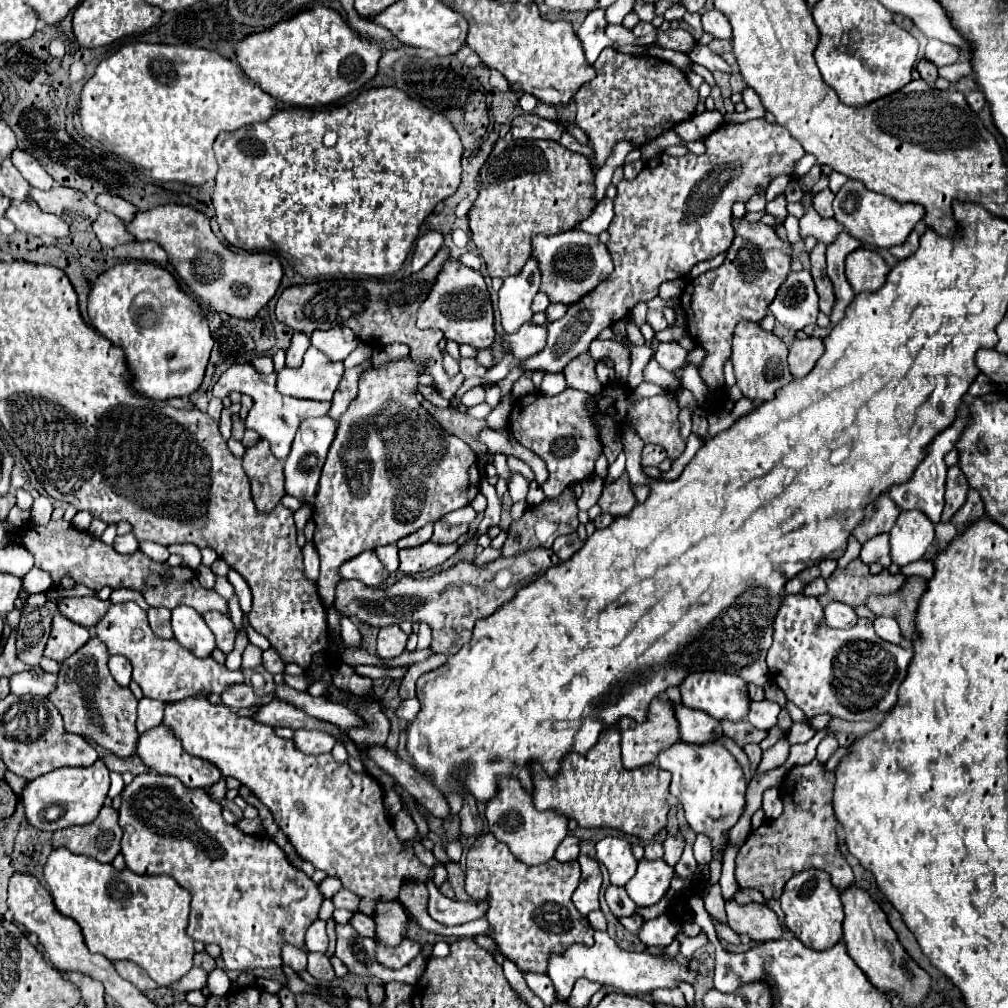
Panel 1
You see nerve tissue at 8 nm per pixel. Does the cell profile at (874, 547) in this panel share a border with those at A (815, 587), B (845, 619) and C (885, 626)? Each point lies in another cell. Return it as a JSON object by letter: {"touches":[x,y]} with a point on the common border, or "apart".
{"A":"apart","B":"apart","C":"apart"}

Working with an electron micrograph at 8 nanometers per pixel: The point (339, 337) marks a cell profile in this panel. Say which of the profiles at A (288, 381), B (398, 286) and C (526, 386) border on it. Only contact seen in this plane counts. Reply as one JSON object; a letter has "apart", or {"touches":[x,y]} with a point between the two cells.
{"A":{"touches":[324,354]},"B":{"touches":[339,325]},"C":"apart"}

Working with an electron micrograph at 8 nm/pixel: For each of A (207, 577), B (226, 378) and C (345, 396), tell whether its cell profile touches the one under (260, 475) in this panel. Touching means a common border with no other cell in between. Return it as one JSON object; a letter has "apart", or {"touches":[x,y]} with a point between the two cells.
{"A":"apart","B":{"touches":[271,449]},"C":"apart"}

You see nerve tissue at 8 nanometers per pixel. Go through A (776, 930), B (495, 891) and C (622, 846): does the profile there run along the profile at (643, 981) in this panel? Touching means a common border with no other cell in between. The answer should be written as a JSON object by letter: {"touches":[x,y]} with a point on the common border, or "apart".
{"A":"apart","B":{"touches":[556,953]},"C":"apart"}

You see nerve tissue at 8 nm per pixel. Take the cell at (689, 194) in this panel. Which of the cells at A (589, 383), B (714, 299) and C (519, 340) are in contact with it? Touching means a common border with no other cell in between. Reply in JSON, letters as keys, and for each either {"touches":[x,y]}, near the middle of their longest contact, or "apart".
{"A":{"touches":[573,359]},"B":{"touches":[733,234]},"C":{"touches":[540,350]}}

